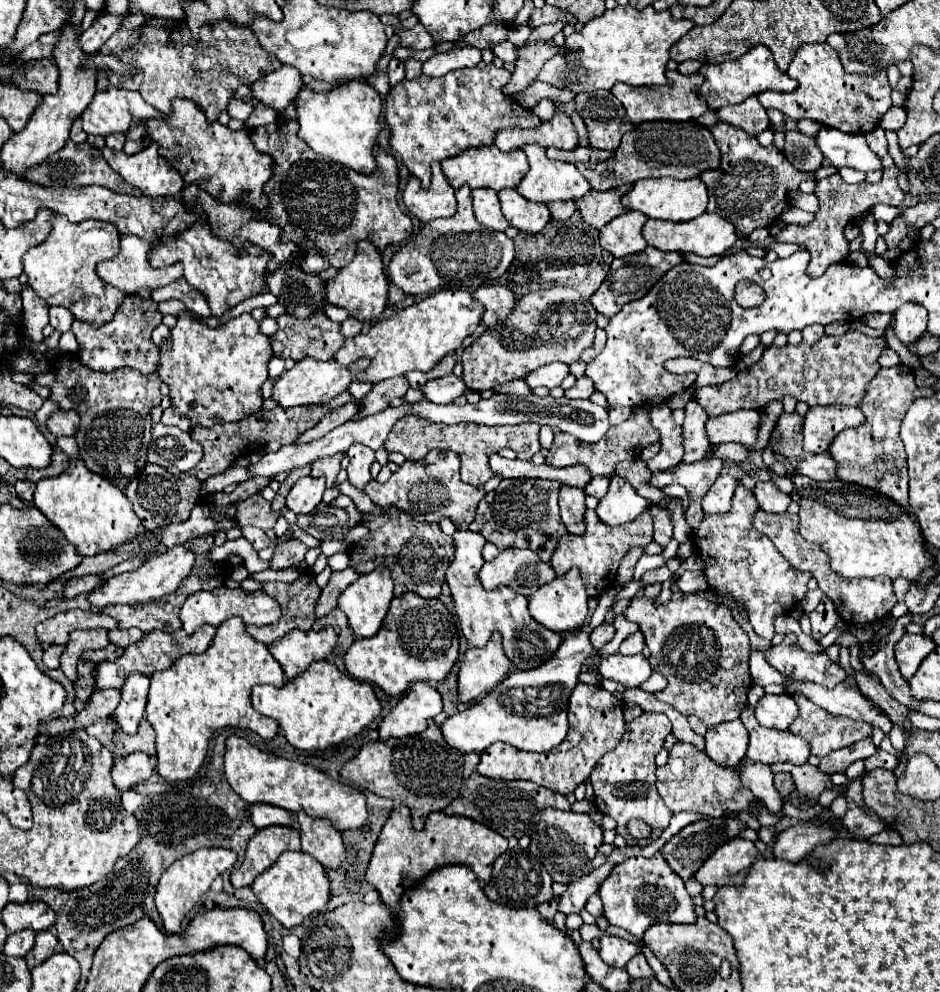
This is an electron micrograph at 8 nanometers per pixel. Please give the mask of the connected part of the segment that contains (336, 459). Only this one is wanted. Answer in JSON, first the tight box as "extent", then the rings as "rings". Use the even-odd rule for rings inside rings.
{"extent":[310,452,344,488],"rings":[[[338,452],[338,454],[334,454],[334,456],[324,456],[322,460],[314,460],[314,462],[312,462],[312,472],[310,472],[310,476],[314,476],[314,478],[324,476],[324,478],[326,478],[326,486],[330,488],[330,486],[334,484],[334,480],[336,480],[336,474],[340,472],[342,456],[344,456],[344,454]]]}

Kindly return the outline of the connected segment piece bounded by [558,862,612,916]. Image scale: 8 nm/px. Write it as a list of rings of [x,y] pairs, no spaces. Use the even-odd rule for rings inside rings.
[[[606,862],[600,868],[596,868],[592,874],[584,876],[584,878],[580,878],[576,882],[572,882],[568,886],[568,890],[558,898],[558,910],[562,914],[566,914],[566,916],[574,914],[574,912],[580,912],[586,906],[586,900],[592,894],[598,892],[600,882],[610,874],[610,870],[612,870],[612,864]]]

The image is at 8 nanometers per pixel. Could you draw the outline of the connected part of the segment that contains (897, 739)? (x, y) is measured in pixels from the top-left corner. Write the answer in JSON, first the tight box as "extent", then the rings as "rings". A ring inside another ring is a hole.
{"extent":[890,726,910,752],"rings":[[[894,726],[894,728],[890,730],[890,742],[892,742],[892,746],[894,746],[896,750],[900,750],[900,752],[904,752],[908,738],[910,738],[910,736],[908,736],[908,732],[904,730],[904,726]]]}

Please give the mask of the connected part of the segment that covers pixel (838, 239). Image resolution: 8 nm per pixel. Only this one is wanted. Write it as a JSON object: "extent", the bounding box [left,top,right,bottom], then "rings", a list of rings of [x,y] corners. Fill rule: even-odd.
{"extent":[776,126,904,276],"rings":[[[878,126],[874,128],[872,132],[866,134],[866,142],[868,146],[882,158],[884,162],[884,176],[878,184],[868,184],[868,182],[860,182],[860,184],[846,184],[840,174],[834,174],[834,176],[828,176],[828,178],[822,178],[816,182],[816,196],[820,200],[820,210],[816,212],[816,220],[808,226],[796,226],[796,224],[790,224],[786,226],[776,238],[780,242],[794,242],[794,244],[806,244],[808,246],[808,252],[812,256],[810,260],[810,266],[808,266],[808,272],[810,276],[820,276],[830,264],[834,262],[842,262],[846,260],[846,256],[850,254],[848,250],[848,242],[844,238],[844,226],[848,222],[854,220],[856,214],[860,212],[868,212],[870,206],[874,204],[888,204],[888,206],[902,206],[902,200],[904,200],[904,192],[900,190],[898,186],[898,168],[894,166],[890,154],[888,154],[888,148],[886,148],[886,136],[884,136],[884,130]]]}

